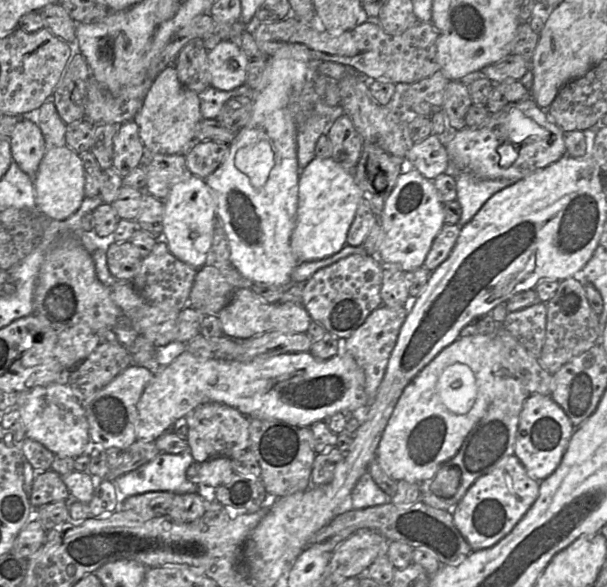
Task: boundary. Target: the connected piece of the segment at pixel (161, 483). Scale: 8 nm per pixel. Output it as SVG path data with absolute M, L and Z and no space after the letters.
M189 448L180 454L159 453L151 461L125 473L114 481L126 497L155 491L173 492L175 494L197 493L198 485L186 477L186 471L193 462L194 459Z

